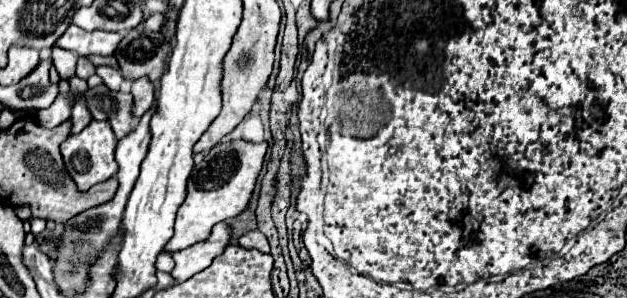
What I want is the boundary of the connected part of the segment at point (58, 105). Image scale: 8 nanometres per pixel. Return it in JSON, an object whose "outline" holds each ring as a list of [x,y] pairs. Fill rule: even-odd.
{"outline":[[[61,81],[59,87],[63,87],[61,97],[57,97],[57,101],[55,101],[51,107],[33,113],[35,123],[39,123],[39,125],[43,125],[43,127],[47,127],[47,129],[53,129],[53,127],[65,123],[65,121],[69,119],[69,115],[71,115],[71,107],[69,107],[69,103],[67,103],[67,99],[65,99],[67,93],[69,93],[69,83],[67,83],[67,81]]]}

